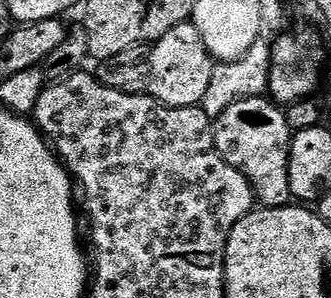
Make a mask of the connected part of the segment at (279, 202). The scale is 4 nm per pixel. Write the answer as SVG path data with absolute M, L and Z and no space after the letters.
M271 97L238 100L238 104L230 104L222 116L214 119L212 131L214 144L230 164L230 168L238 168L252 189L252 197L261 207L278 208L287 206L293 201L290 188L290 148L294 126L288 123L281 107Z

